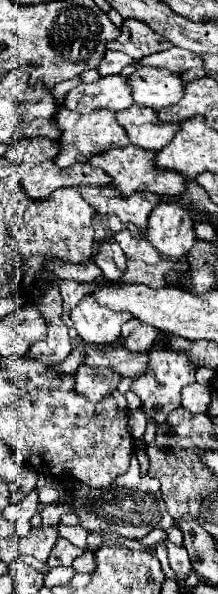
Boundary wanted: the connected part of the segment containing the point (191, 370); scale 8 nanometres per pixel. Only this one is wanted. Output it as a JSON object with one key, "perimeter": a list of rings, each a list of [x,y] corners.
{"perimeter":[[[160,332],[158,340],[156,340],[156,346],[152,346],[152,350],[150,350],[150,360],[148,360],[146,372],[134,376],[132,384],[130,384],[130,390],[134,394],[138,394],[138,398],[144,404],[146,414],[152,420],[156,420],[156,424],[164,422],[168,418],[168,414],[180,406],[180,390],[186,384],[192,384],[194,382],[194,374],[196,374],[196,368],[192,366],[190,356],[186,352],[178,352],[174,348],[170,350],[170,346],[166,342],[162,342],[162,340],[166,340],[166,336],[168,334]]]}

